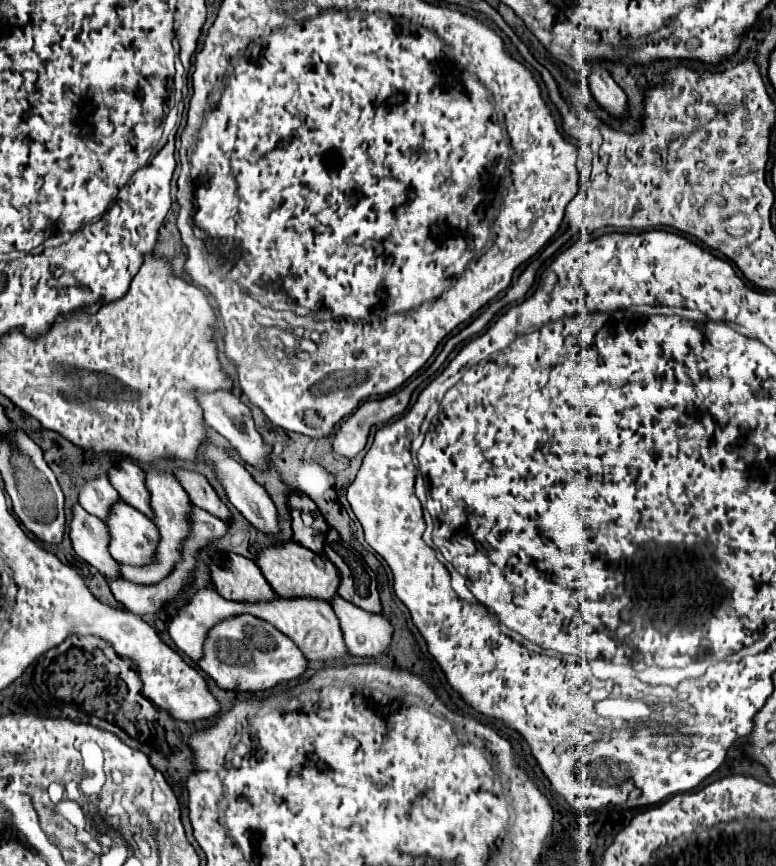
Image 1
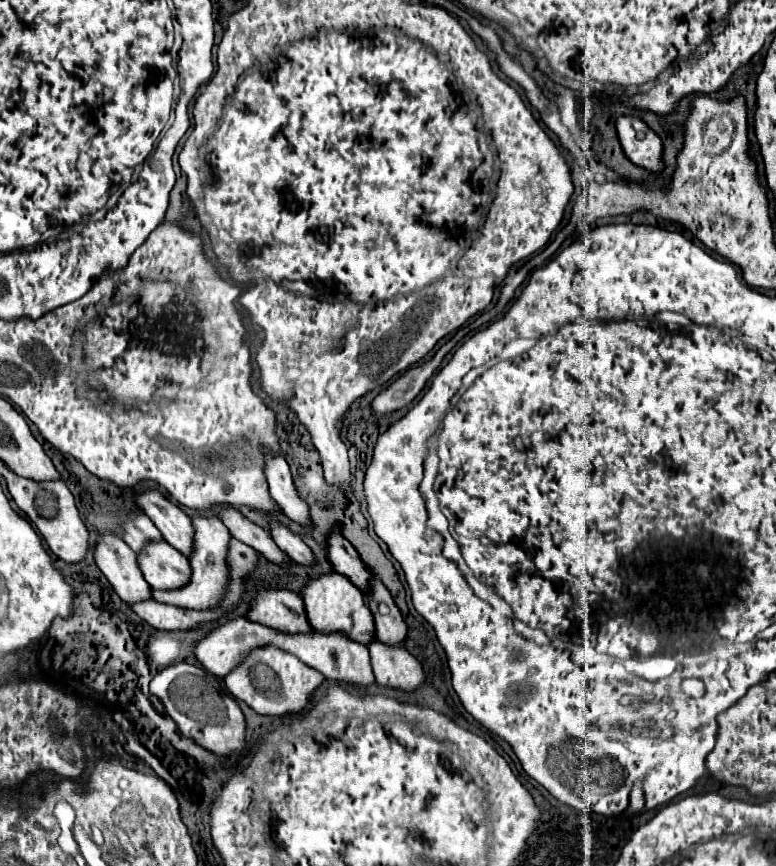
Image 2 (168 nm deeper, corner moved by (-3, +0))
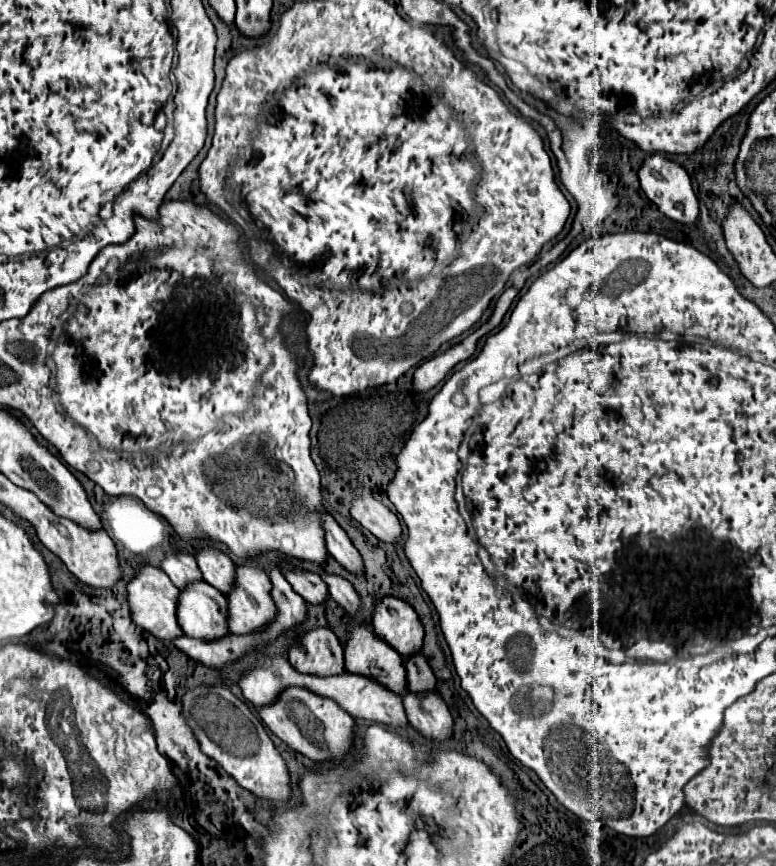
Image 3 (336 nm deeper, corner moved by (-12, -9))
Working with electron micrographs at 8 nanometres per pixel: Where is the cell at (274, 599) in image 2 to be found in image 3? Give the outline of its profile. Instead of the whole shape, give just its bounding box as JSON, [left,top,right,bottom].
[287,626,343,676]

